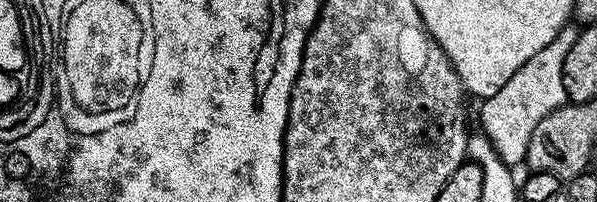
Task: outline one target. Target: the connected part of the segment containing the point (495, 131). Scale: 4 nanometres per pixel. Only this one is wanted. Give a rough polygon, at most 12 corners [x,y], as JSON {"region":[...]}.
{"region":[[579,29],[511,73],[483,104],[482,130],[508,167],[538,122],[567,103],[562,64]]}

